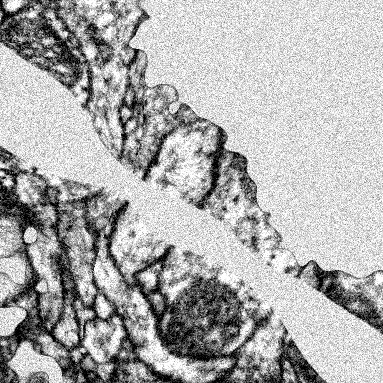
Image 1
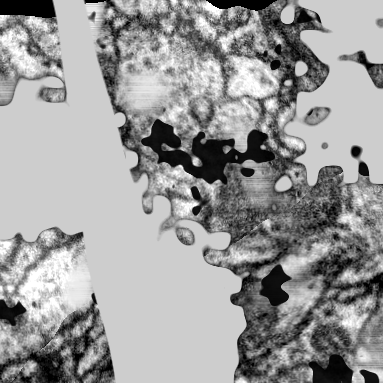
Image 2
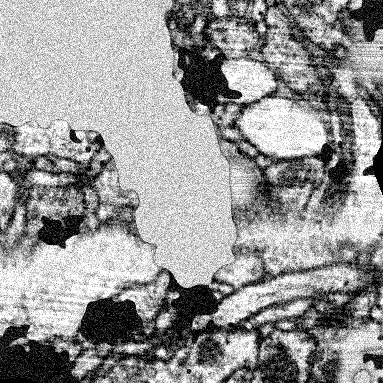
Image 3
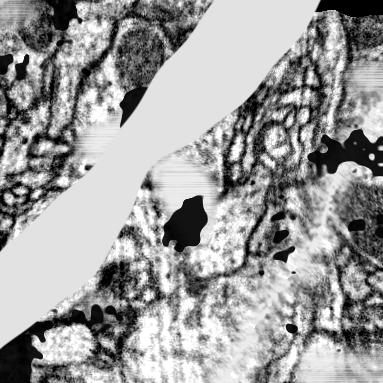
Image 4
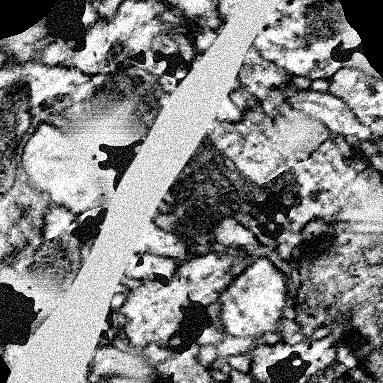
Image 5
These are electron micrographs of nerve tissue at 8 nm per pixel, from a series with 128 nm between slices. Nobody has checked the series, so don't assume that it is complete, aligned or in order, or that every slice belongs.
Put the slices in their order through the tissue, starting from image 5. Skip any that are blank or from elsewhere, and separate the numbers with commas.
5, 3, 2, 1, 4

